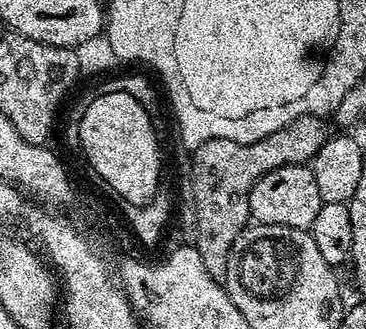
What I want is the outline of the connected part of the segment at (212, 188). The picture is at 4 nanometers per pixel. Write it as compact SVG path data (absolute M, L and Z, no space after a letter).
M300 116L283 130L259 142L240 144L227 138L215 138L192 149L193 161L189 164L187 183L193 188L197 215L195 247L199 250L199 258L203 258L203 266L207 266L207 274L211 274L211 278L223 282L229 276L231 257L251 220L249 192L255 182L259 182L263 174L276 168L312 161L313 155L326 142L325 123L319 116Z

